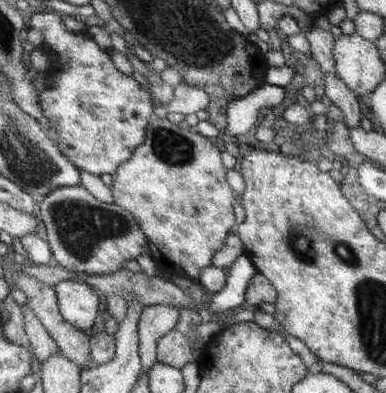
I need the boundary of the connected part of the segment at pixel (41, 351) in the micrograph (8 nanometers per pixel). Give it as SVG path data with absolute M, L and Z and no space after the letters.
M26 304L20 305L20 309L25 315L25 330L29 335L31 348L37 360L44 363L53 355L60 355L61 351L58 349L56 342L40 323L40 319L35 316L34 311L30 310L30 307Z

